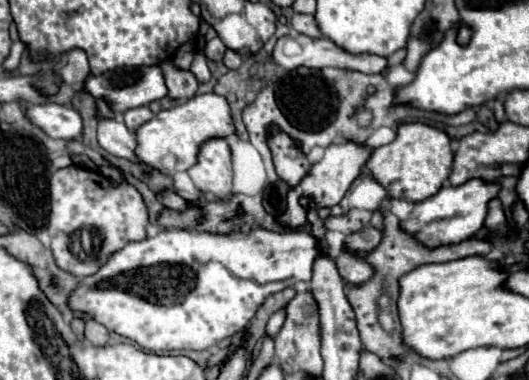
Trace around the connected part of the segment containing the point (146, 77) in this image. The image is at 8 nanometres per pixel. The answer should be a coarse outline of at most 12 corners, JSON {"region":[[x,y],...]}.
{"region":[[158,66],[116,68],[84,88],[116,114],[168,94]]}

